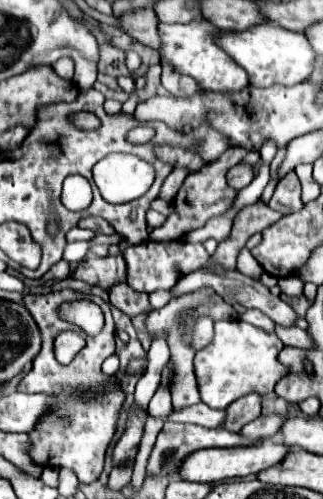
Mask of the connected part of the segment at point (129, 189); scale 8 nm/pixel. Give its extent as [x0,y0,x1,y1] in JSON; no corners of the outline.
[93,154,155,203]

